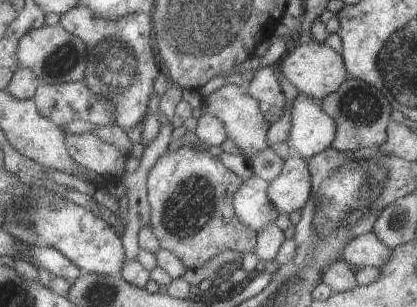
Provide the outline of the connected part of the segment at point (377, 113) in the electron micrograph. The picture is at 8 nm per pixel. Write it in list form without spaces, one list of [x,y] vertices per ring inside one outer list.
[[[347,78],[343,85],[335,90],[335,93],[327,94],[327,97],[320,101],[320,105],[322,110],[337,124],[334,142],[331,142],[329,148],[333,148],[338,152],[350,152],[367,146],[379,147],[385,142],[385,130],[387,124],[391,121],[390,112],[392,109],[379,90],[367,85],[359,78]]]

